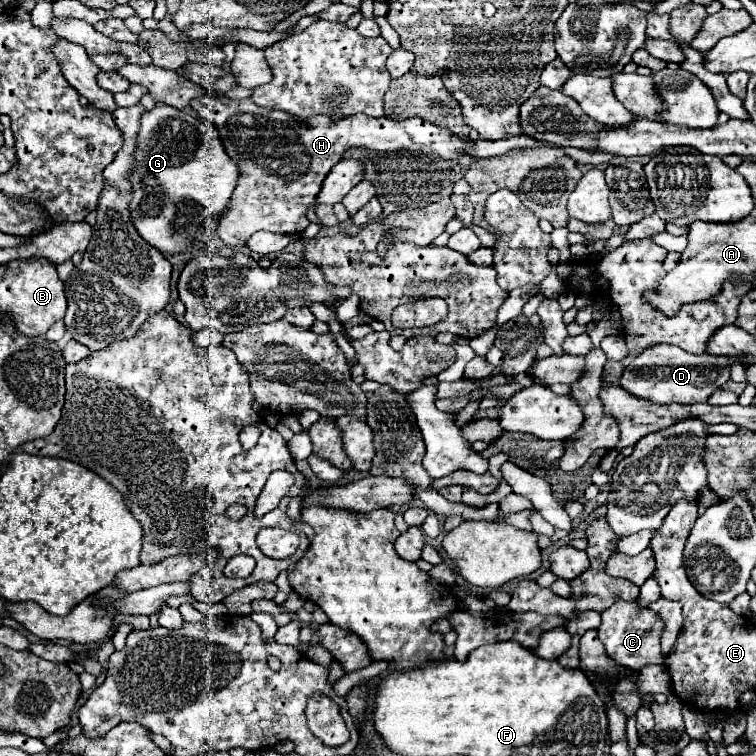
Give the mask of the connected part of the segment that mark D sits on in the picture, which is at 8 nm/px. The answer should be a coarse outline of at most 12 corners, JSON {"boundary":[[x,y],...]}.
{"boundary":[[654,345],[620,387],[654,403],[706,403],[734,363]]}

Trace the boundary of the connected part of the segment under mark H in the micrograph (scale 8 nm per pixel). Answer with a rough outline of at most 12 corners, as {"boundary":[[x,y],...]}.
{"boundary":[[222,93],[190,107],[240,167],[218,227],[302,233],[350,147],[456,159],[472,145],[418,117],[310,117]]}

